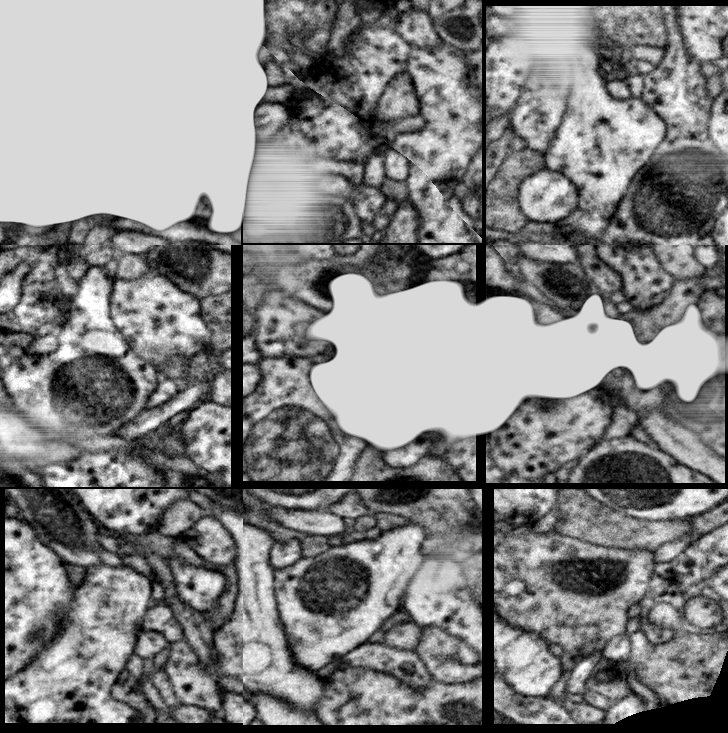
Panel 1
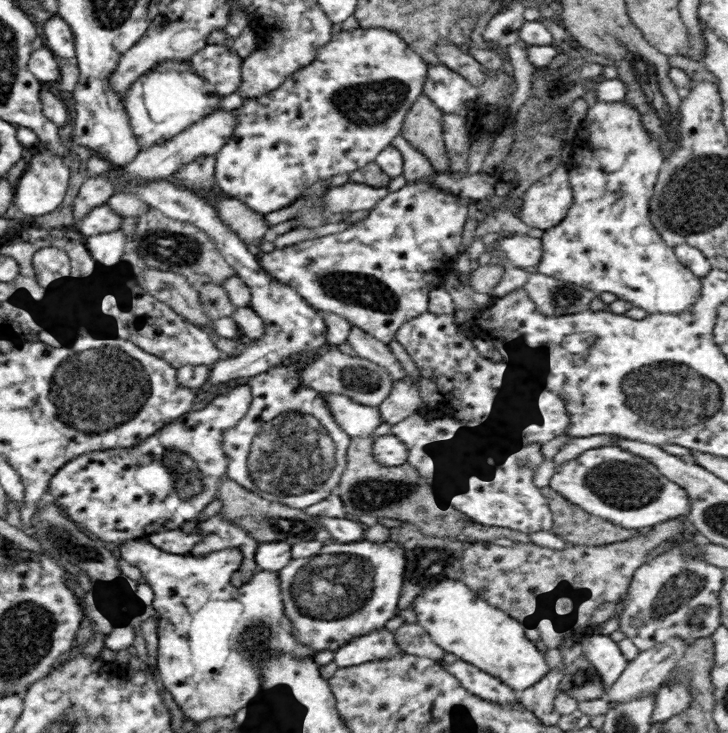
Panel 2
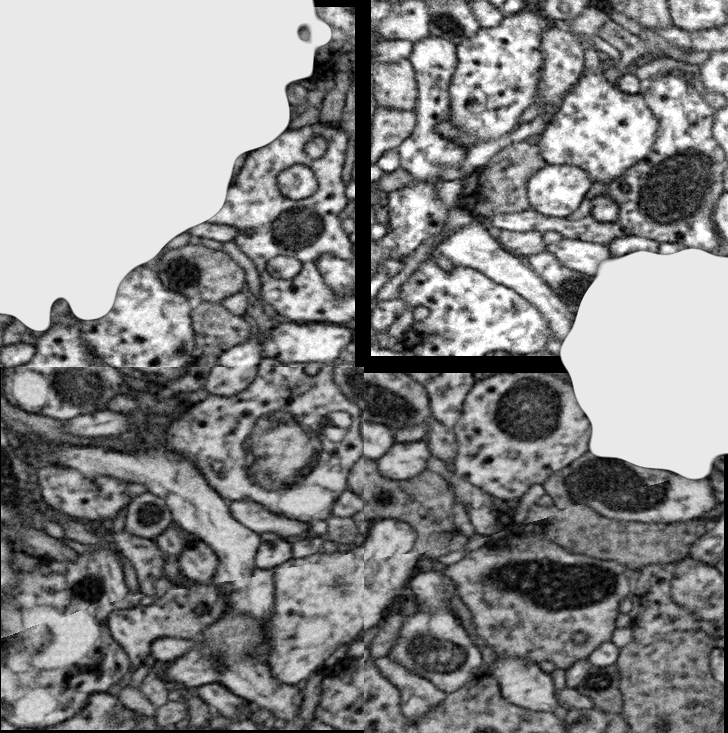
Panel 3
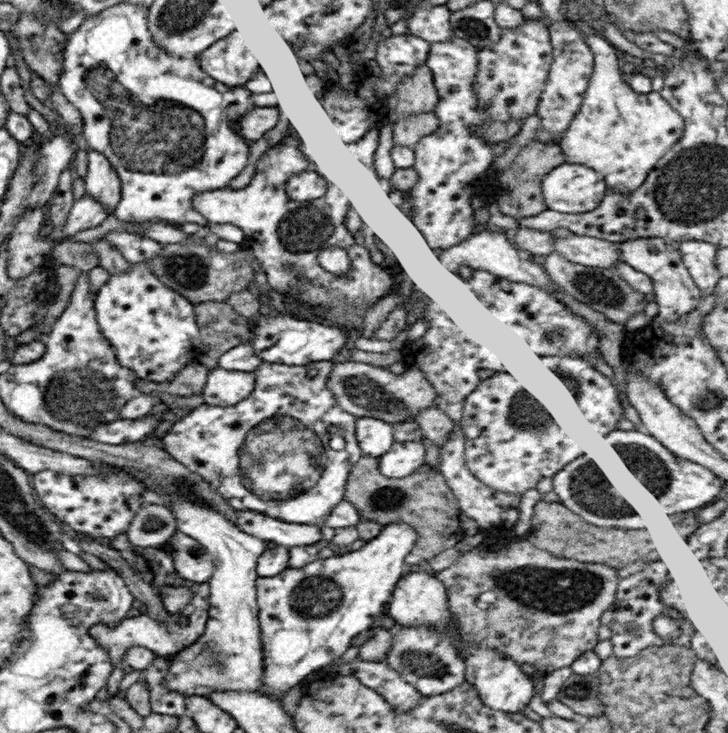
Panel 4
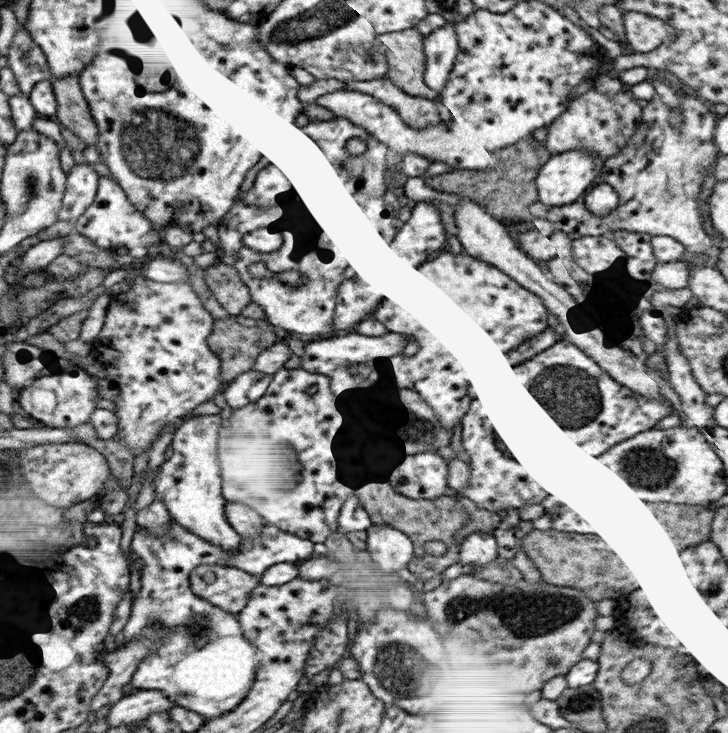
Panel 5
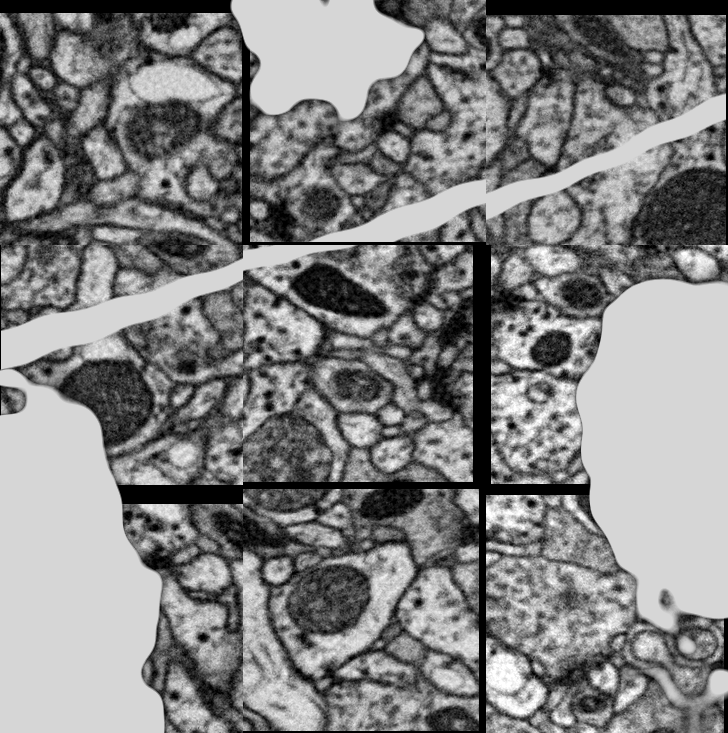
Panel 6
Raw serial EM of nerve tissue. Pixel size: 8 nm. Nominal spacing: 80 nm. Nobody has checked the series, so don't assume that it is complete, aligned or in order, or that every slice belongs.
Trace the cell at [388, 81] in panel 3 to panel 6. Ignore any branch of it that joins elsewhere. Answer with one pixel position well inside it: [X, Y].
[420, 103]

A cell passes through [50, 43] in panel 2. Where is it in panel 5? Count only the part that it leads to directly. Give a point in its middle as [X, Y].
[183, 158]

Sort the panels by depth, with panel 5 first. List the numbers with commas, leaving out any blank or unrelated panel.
5, 3, 4, 1, 6, 2

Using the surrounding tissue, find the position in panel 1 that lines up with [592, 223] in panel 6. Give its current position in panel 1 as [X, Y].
[583, 202]

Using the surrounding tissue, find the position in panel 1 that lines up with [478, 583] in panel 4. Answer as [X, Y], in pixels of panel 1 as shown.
[507, 571]

